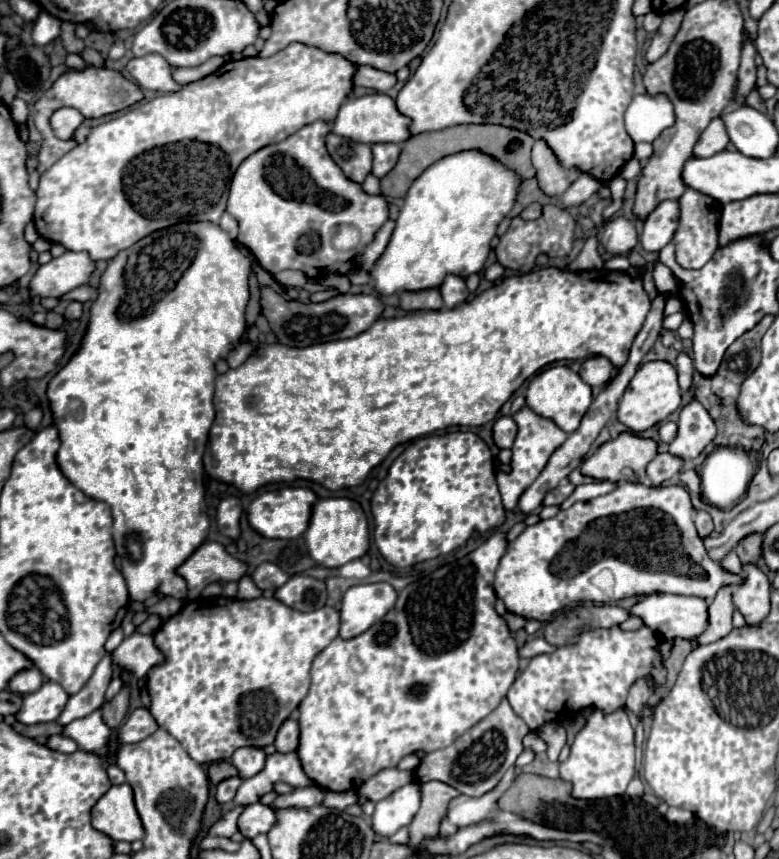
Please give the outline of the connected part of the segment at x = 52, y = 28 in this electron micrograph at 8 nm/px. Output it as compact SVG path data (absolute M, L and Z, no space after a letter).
M41 12L33 26L33 42L37 46L45 46L45 44L57 40L59 34L61 34L61 20L47 12Z

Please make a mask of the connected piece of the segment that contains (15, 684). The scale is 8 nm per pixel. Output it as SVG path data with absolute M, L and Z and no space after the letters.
M29 668L29 670L19 672L19 674L9 682L9 690L25 696L25 694L37 692L37 690L41 688L41 684L43 684L43 676L41 676L39 668Z

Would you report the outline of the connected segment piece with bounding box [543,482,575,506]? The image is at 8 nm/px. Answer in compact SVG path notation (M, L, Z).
M561 482L557 488L553 488L553 492L549 492L547 496L545 496L545 500L543 500L543 504L545 506L551 506L551 504L561 504L567 496L571 496L571 492L575 490L575 486L571 484L571 482Z

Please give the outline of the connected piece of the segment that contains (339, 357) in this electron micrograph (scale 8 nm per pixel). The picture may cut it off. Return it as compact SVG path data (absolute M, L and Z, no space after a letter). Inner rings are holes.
M539 268L535 272L523 274L523 276L511 276L503 278L503 282L491 286L489 290L477 294L471 302L465 302L457 306L455 310L437 310L437 312L411 312L401 318L383 320L379 318L369 330L345 338L345 340L333 340L323 344L313 344L307 348L289 348L283 344L259 344L255 352L239 366L231 368L225 374L217 376L215 382L215 422L209 430L209 446L203 456L205 472L219 482L231 484L243 494L253 494L257 488L271 484L271 482L293 482L297 478L313 480L329 490L341 490L359 486L367 474L379 466L385 456L403 442L415 440L419 436L427 436L435 430L445 430L449 426L481 426L491 420L495 420L501 406L511 398L511 394L537 370L541 370L545 364L555 360L581 360L589 358L593 354L601 354L607 360L611 360L613 368L621 368L627 362L631 344L641 330L641 324L645 322L645 316L649 312L649 296L643 290L641 280L629 278L625 272L607 272L607 270L591 270L591 272L561 272L559 268Z

